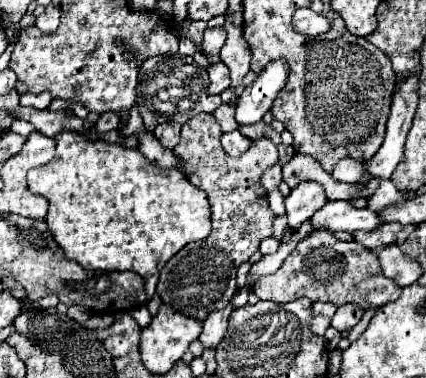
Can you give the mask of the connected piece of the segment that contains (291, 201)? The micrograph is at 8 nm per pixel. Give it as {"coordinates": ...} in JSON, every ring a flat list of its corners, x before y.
{"coordinates":[[300,181,284,201,288,225,296,231,304,221,308,221,308,217,312,217,312,213,324,207,326,195,322,185,318,185,316,181]]}

